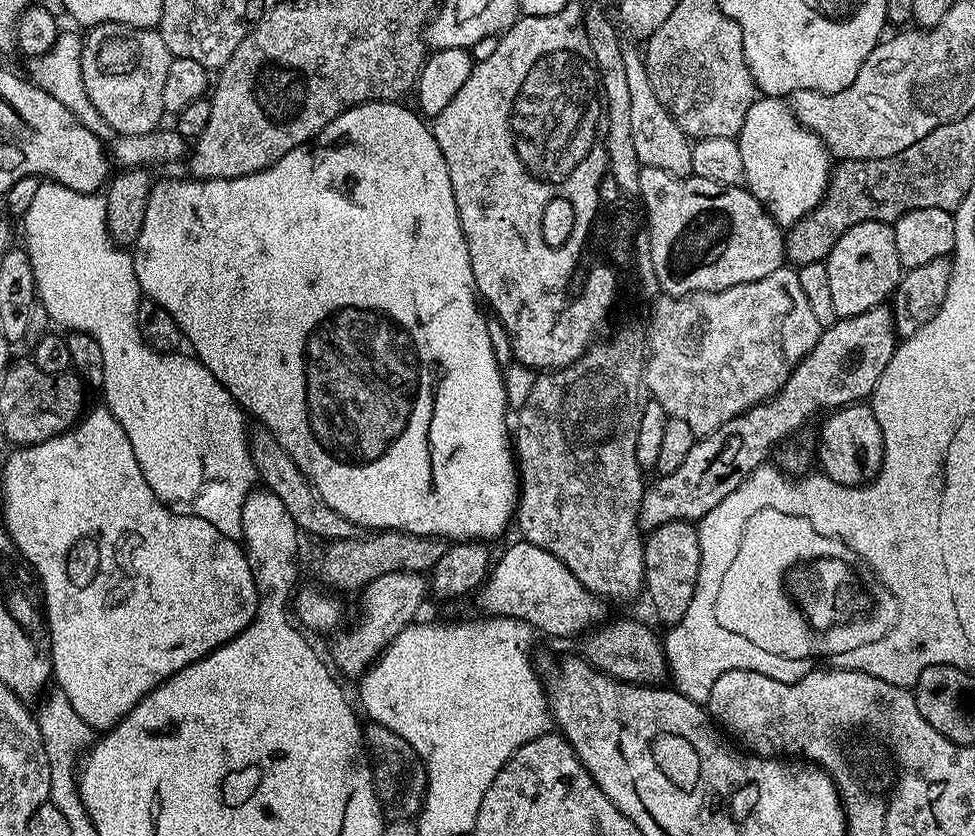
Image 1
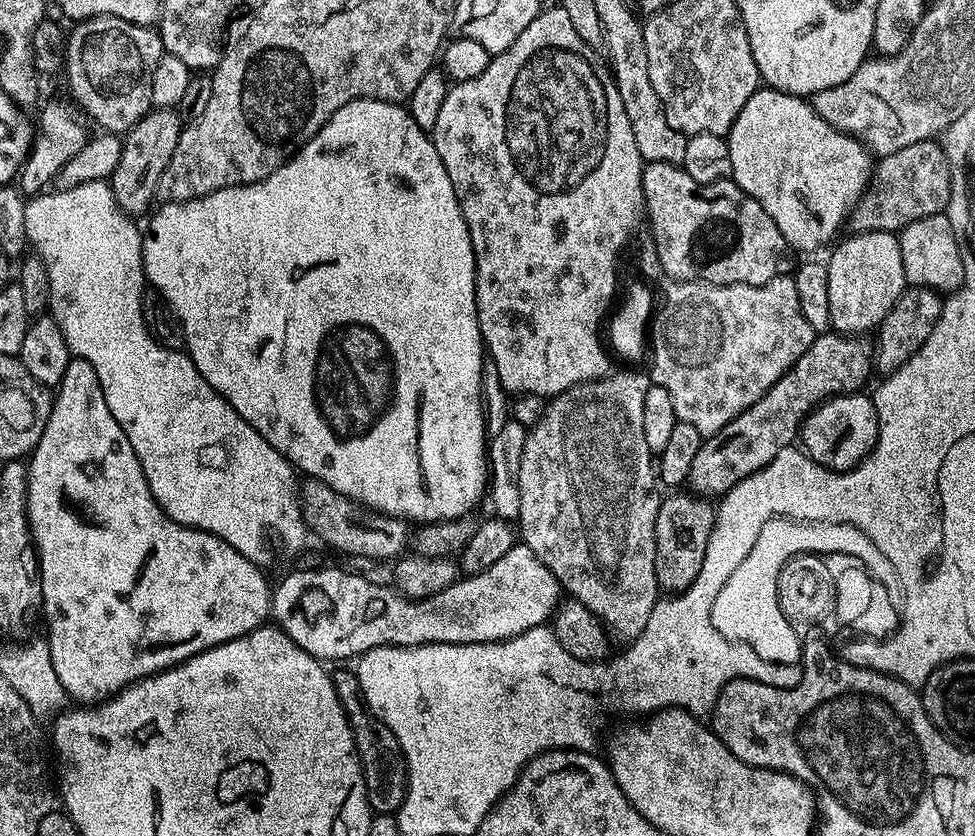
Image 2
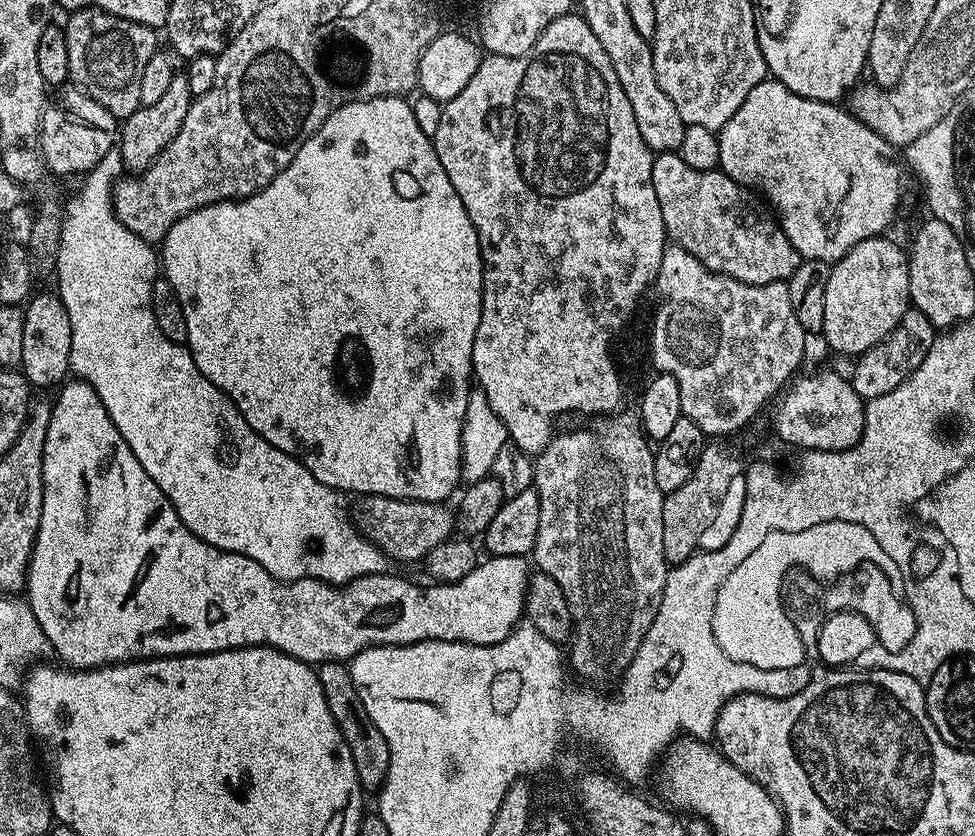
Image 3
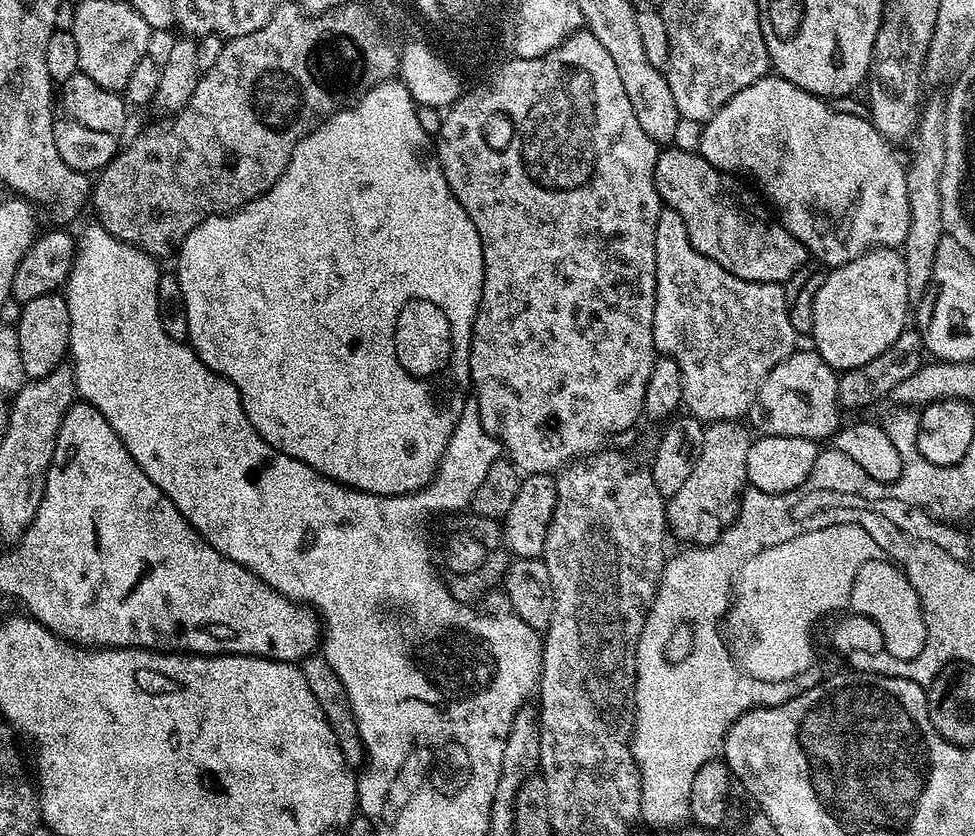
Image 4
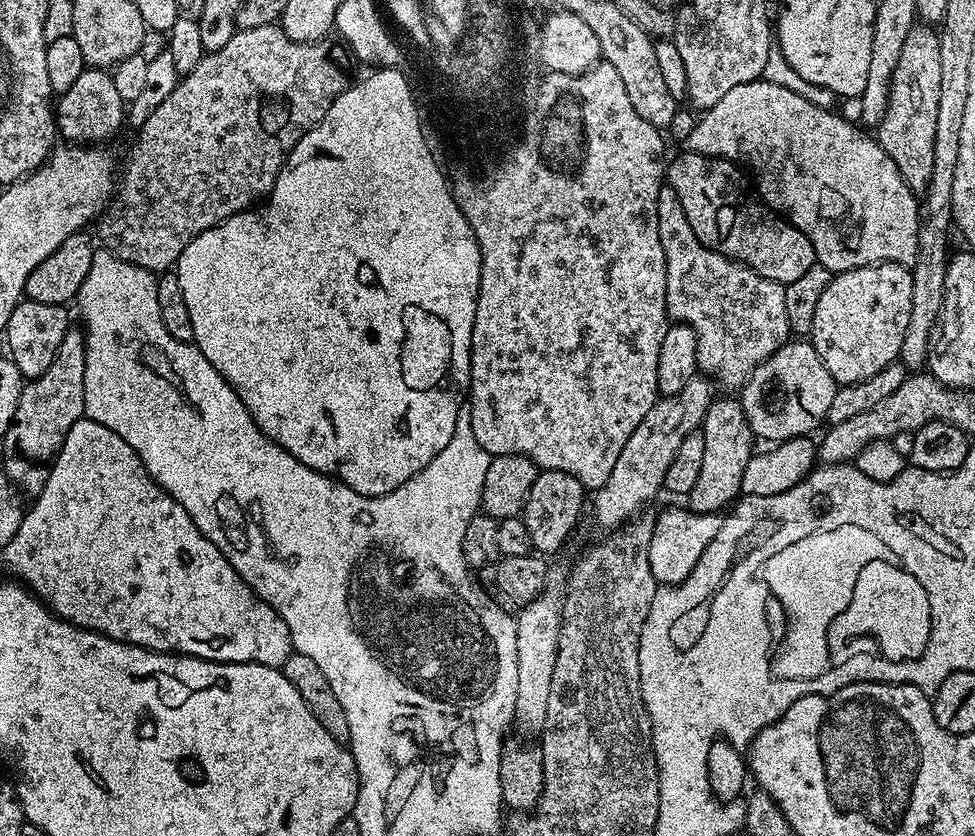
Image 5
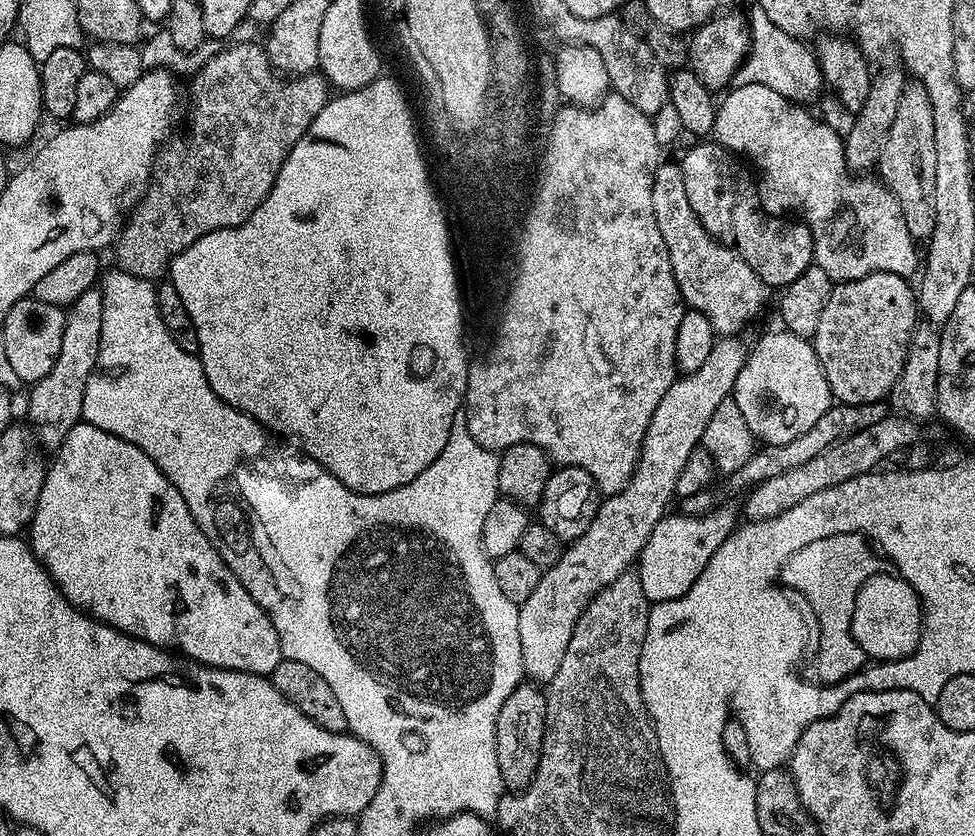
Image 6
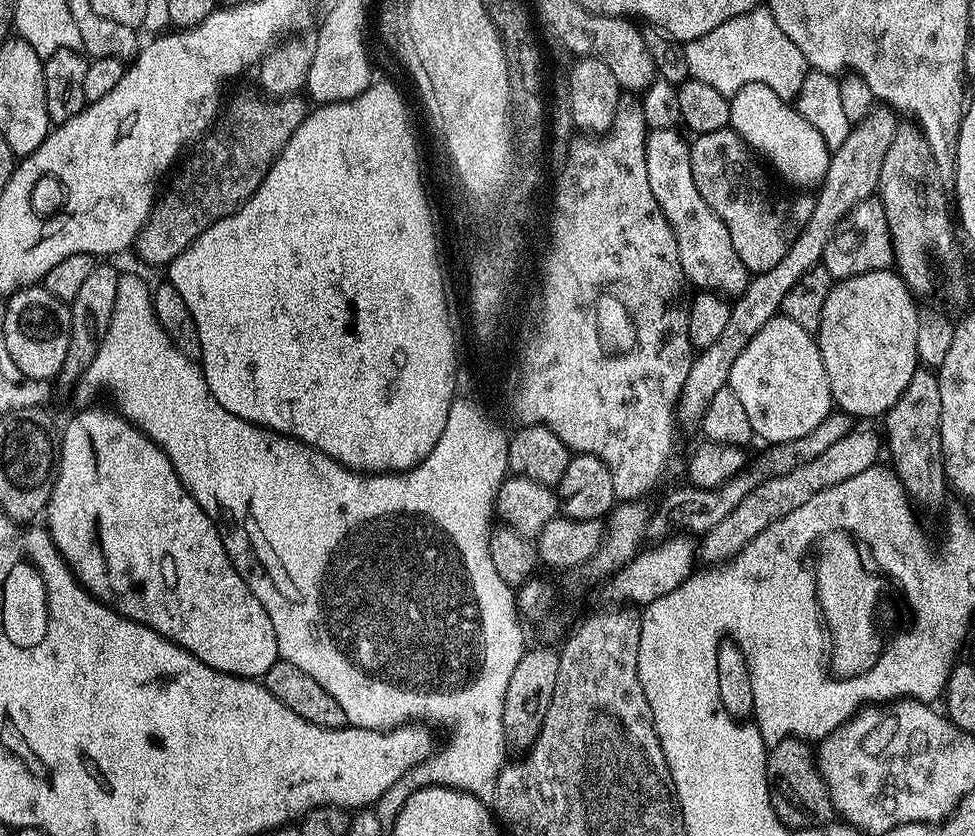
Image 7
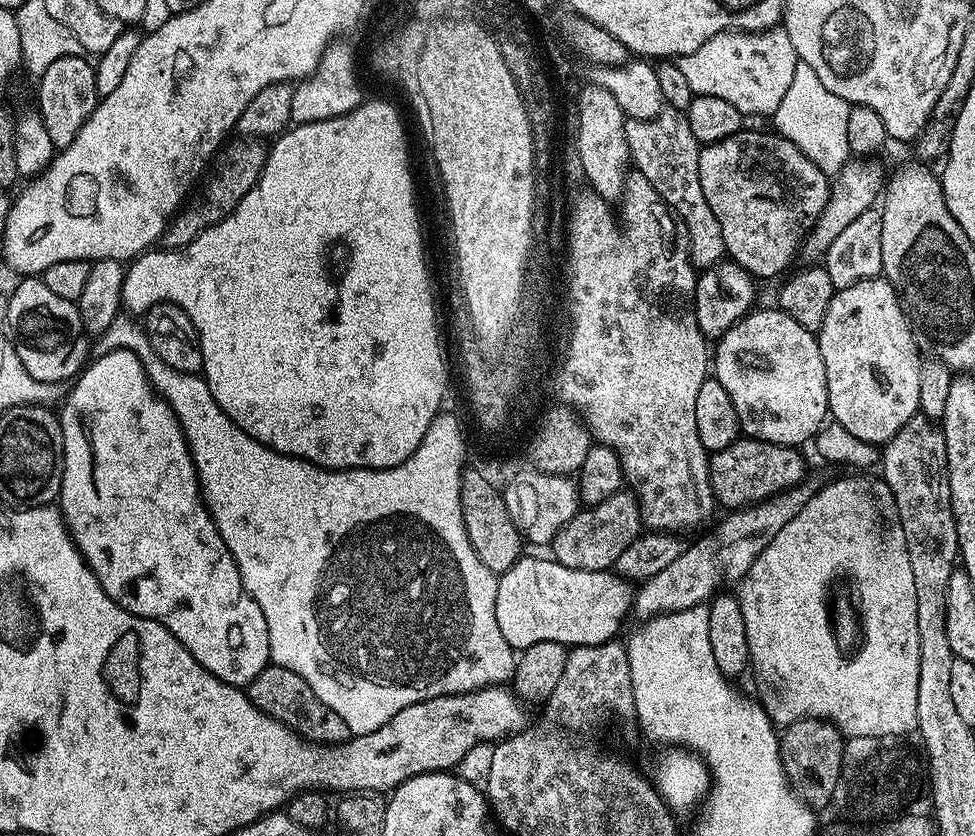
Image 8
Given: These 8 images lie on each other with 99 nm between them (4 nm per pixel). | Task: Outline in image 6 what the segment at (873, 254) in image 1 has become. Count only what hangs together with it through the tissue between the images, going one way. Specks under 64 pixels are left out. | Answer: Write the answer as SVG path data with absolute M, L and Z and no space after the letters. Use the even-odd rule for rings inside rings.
M875 272L869 276L863 276L857 280L845 280L837 283L832 289L830 298L826 302L826 306L822 310L822 318L818 318L818 330L814 337L814 347L818 358L820 359L820 365L822 370L826 374L826 382L830 386L833 397L841 404L875 404L883 401L885 397L889 395L894 386L894 382L898 382L898 378L902 374L902 366L904 365L904 359L908 353L908 343L912 337L912 332L916 329L918 323L918 300L914 295L914 288L912 288L907 279L898 274L890 274L889 272Z

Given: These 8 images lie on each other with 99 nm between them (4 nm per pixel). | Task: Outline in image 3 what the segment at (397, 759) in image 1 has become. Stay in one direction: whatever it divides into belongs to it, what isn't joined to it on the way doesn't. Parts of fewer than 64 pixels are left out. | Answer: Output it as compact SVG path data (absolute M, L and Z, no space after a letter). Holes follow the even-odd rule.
M327 660L316 668L316 677L318 682L322 682L326 706L330 706L330 714L334 714L334 722L338 722L342 738L346 738L346 746L350 746L350 758L354 758L354 770L358 770L360 787L365 790L380 789L390 770L390 750L386 746L386 738L382 738L382 730L378 730L374 722L370 722L362 706L362 698L358 698L358 690L352 681L351 667L338 660Z

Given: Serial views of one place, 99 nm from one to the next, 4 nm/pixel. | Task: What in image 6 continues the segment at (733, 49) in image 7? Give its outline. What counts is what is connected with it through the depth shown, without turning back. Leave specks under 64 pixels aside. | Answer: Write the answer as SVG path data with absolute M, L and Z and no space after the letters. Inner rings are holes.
M753 7L747 13L748 22L748 56L737 70L734 80L736 84L761 84L770 86L770 90L778 90L782 98L801 106L812 106L821 99L826 88L826 81L820 72L817 57L808 49L809 45L795 36L786 34L786 30L778 30L770 18L766 18L766 10Z

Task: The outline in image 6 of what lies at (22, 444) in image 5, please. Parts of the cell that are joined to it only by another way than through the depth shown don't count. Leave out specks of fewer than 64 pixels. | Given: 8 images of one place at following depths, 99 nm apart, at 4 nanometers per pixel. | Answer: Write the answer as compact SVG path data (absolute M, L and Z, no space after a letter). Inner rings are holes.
M94 287L86 290L86 294L82 294L73 304L68 305L64 313L62 350L58 350L58 362L54 362L50 374L31 385L29 391L32 393L28 396L26 420L29 425L35 426L34 431L39 443L45 449L59 448L72 427L81 423L82 398L86 394L86 382L96 369L101 338L102 294L99 287Z

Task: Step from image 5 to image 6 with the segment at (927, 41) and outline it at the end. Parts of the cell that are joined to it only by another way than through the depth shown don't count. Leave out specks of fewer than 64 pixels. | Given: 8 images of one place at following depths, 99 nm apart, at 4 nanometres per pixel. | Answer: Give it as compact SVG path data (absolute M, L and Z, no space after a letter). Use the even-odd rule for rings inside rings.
M918 82L905 83L904 93L898 102L898 114L894 114L890 134L886 134L886 142L882 146L879 168L879 179L892 191L898 206L902 206L902 218L906 218L906 230L910 230L912 239L917 242L931 240L936 221L934 110L926 90Z

